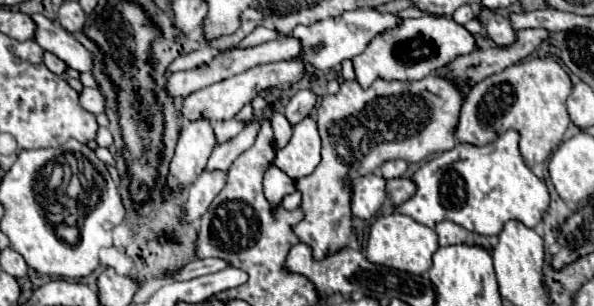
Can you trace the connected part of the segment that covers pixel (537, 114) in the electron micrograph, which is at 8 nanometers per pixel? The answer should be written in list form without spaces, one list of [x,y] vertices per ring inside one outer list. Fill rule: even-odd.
[[[533,57],[515,63],[471,87],[471,93],[461,107],[457,139],[463,143],[485,145],[507,129],[515,129],[521,133],[519,149],[525,163],[529,167],[533,163],[541,163],[551,155],[551,151],[557,149],[571,123],[565,107],[571,89],[573,83],[567,71],[551,57]]]

